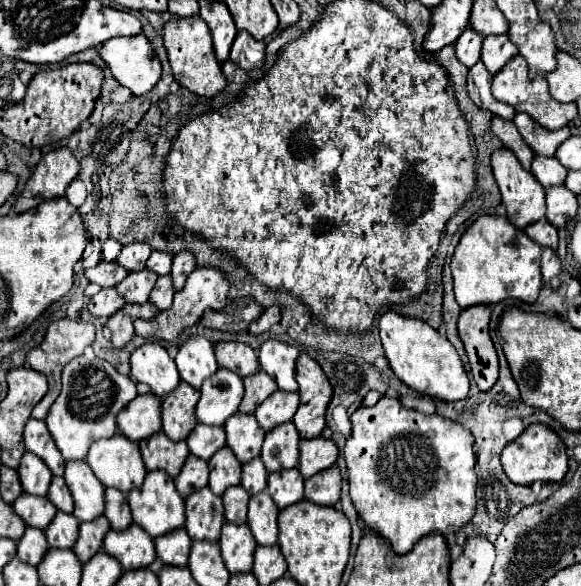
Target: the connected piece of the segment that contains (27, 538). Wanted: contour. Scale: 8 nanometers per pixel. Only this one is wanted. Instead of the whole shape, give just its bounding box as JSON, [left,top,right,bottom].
[17,526,49,566]

